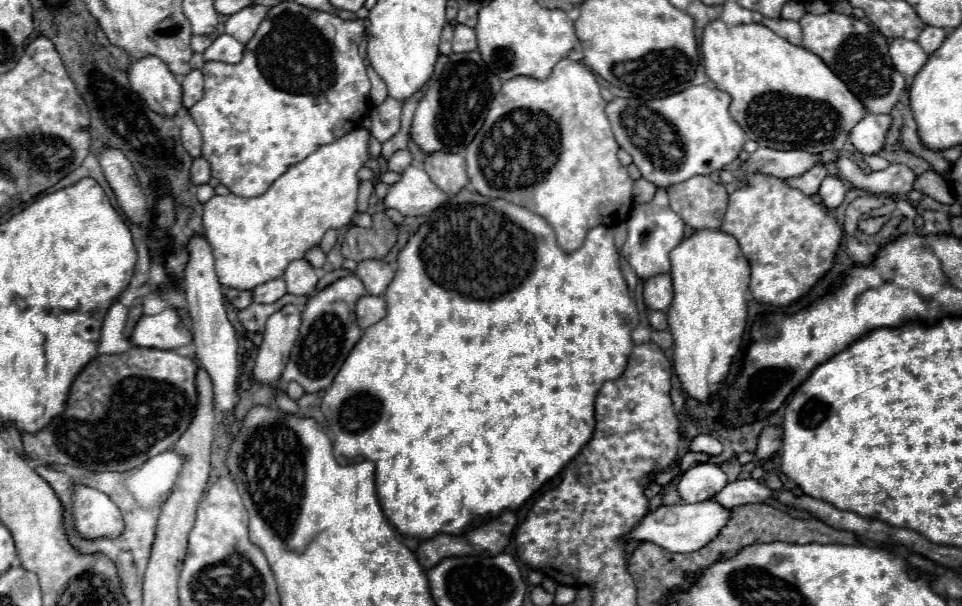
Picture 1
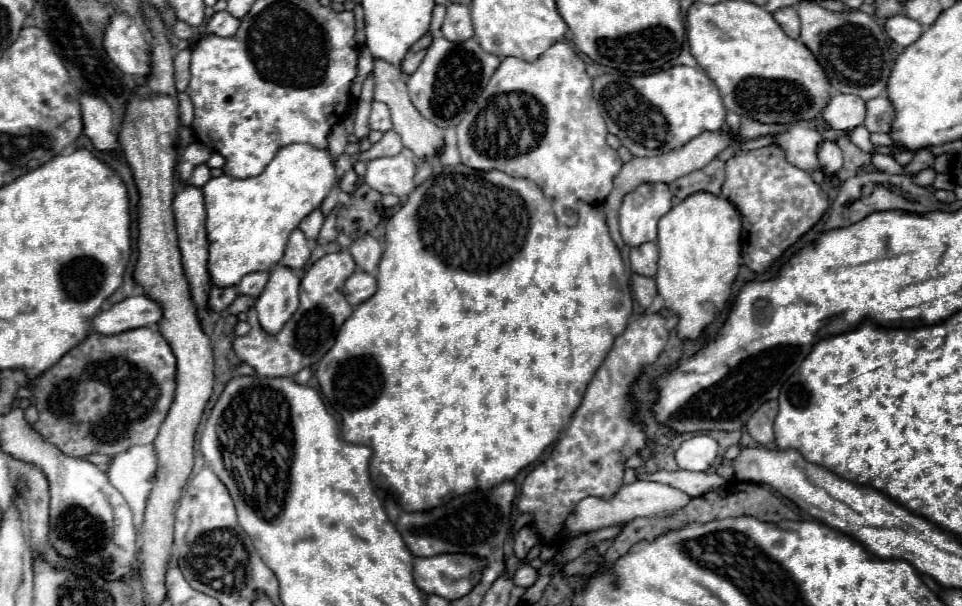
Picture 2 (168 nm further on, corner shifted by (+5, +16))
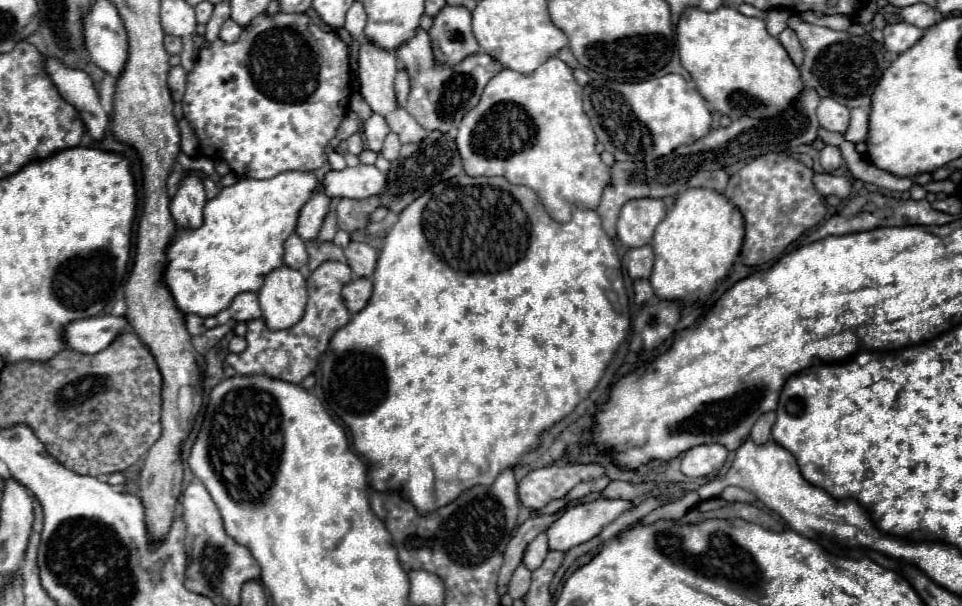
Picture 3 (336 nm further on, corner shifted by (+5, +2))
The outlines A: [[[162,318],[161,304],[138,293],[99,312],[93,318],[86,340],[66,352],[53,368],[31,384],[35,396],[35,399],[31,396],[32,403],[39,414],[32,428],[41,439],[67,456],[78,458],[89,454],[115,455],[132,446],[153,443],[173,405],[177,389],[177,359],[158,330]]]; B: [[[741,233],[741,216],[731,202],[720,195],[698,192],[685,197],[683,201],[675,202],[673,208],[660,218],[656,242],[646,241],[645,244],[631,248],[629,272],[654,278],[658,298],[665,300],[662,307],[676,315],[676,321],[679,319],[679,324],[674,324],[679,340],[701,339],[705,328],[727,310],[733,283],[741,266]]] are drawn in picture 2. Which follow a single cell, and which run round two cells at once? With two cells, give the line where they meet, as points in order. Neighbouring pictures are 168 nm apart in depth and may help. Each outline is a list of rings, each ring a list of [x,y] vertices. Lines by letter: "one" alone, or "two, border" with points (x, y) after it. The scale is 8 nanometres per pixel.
A: two, border (157, 327), (145, 325), (111, 335), (104, 335), (91, 330)
B: two, border (656, 242), (657, 268), (654, 277)

